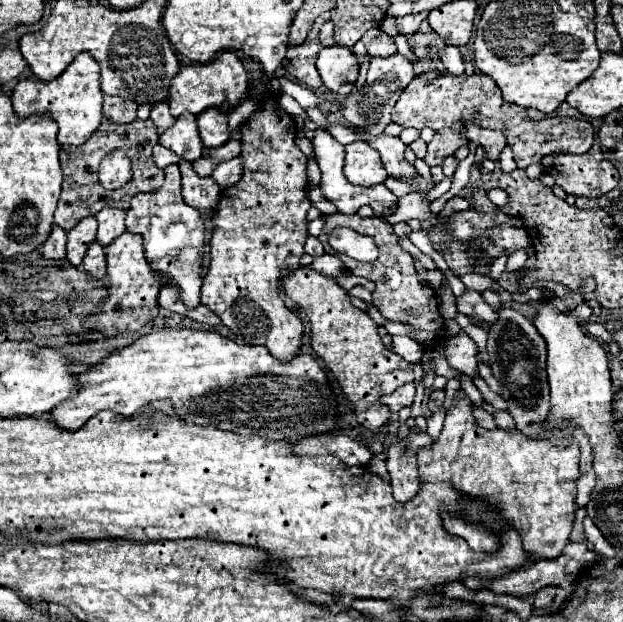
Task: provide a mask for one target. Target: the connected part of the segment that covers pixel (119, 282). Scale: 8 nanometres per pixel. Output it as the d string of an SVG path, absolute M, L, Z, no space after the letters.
M123 232L117 240L113 240L113 244L109 244L105 248L107 254L107 274L109 274L109 300L93 310L93 316L101 316L107 312L115 312L121 308L149 308L151 316L157 316L157 294L161 290L161 284L157 284L157 276L153 276L153 268L149 268L149 260L145 260L145 252L143 252L143 240L141 236L133 234L133 232Z

